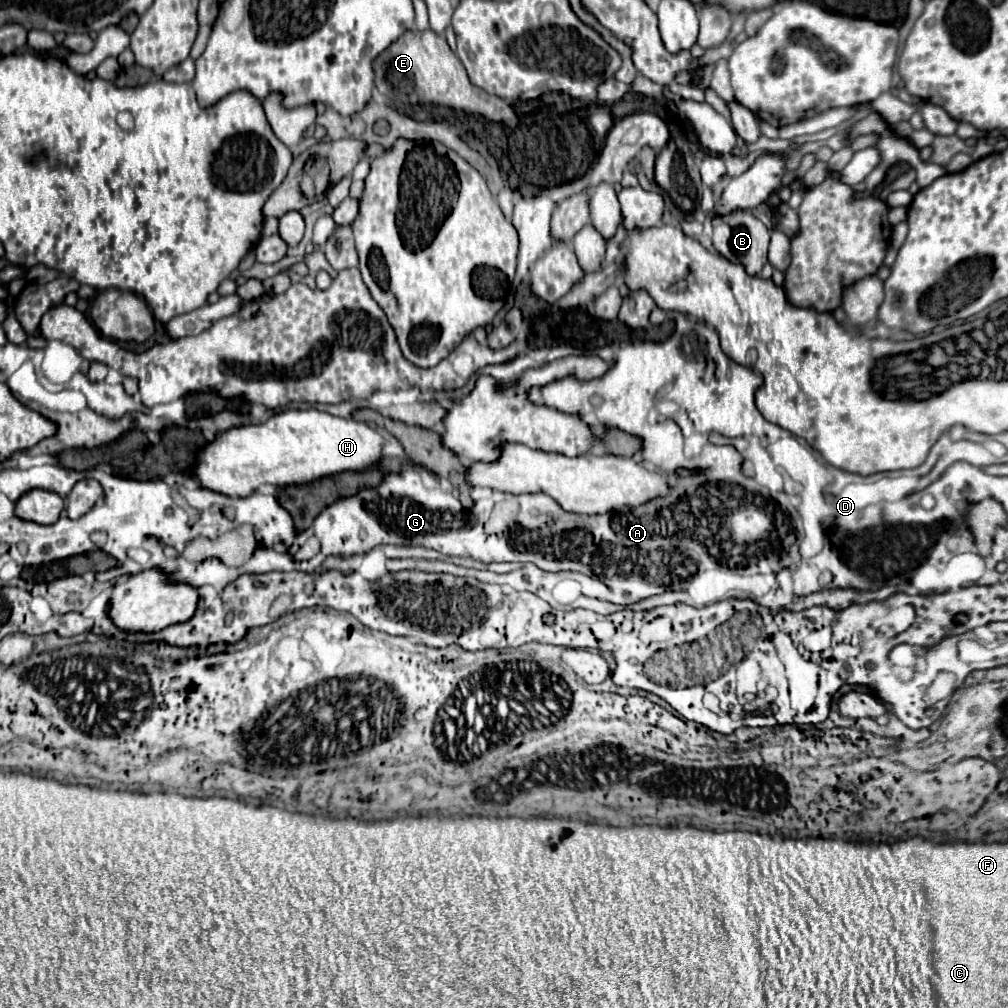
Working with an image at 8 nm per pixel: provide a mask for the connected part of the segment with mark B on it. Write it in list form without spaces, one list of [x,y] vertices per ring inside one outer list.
[[[734,211],[730,215],[716,215],[712,217],[712,241],[716,251],[726,257],[730,263],[738,263],[746,269],[748,275],[758,275],[768,261],[768,243],[770,243],[770,229],[762,225],[758,217],[754,217],[750,211]]]

